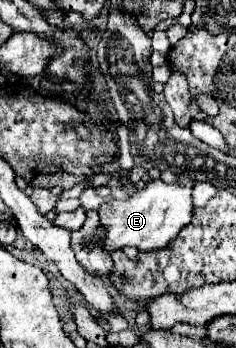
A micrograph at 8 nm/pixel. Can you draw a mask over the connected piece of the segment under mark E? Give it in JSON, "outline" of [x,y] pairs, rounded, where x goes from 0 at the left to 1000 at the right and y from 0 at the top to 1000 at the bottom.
{"outline":[[[767,506],[742,529],[631,517],[606,546],[538,575],[445,575],[419,598],[428,655],[445,667],[428,684],[428,718],[453,730],[521,718],[530,707],[572,707],[589,724],[691,718],[818,626],[809,540],[818,517],[792,506]]]}

